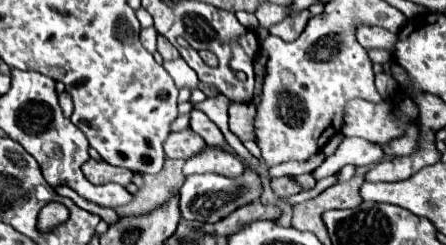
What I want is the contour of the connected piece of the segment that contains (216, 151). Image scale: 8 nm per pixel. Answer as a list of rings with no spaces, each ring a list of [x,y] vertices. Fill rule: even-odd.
[[[207,146],[199,154],[185,160],[183,174],[191,176],[191,174],[215,172],[215,174],[221,174],[221,176],[241,176],[243,168],[245,168],[243,162],[235,154],[231,154],[223,148]]]

